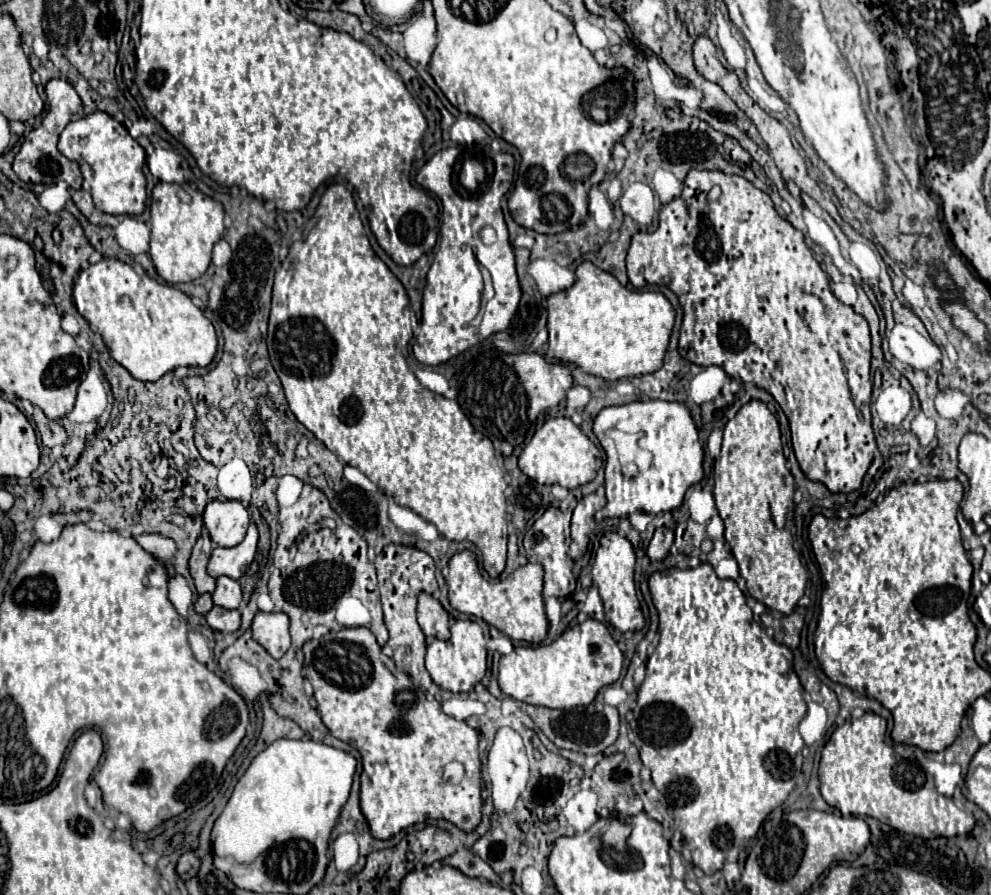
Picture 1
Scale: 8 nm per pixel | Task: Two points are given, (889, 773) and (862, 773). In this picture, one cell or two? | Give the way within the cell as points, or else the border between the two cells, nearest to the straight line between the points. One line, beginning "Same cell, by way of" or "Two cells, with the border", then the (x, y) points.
Same cell, by way of (876, 774)

